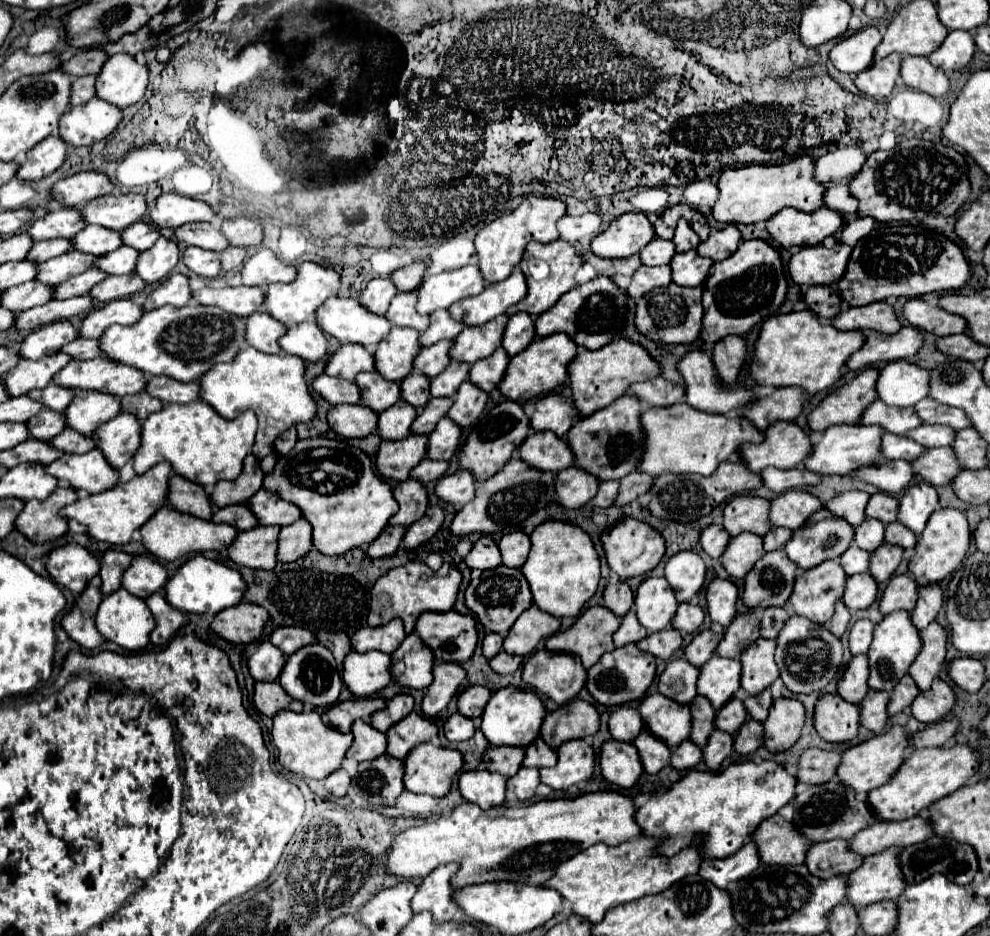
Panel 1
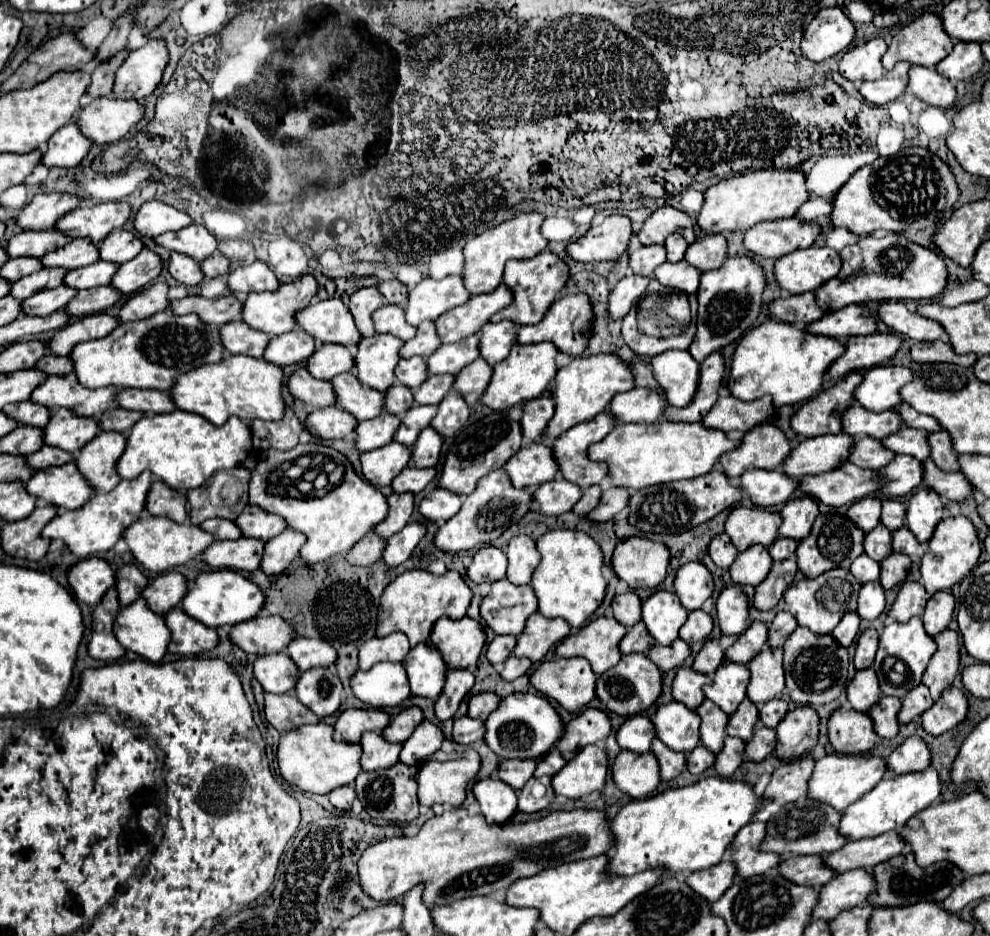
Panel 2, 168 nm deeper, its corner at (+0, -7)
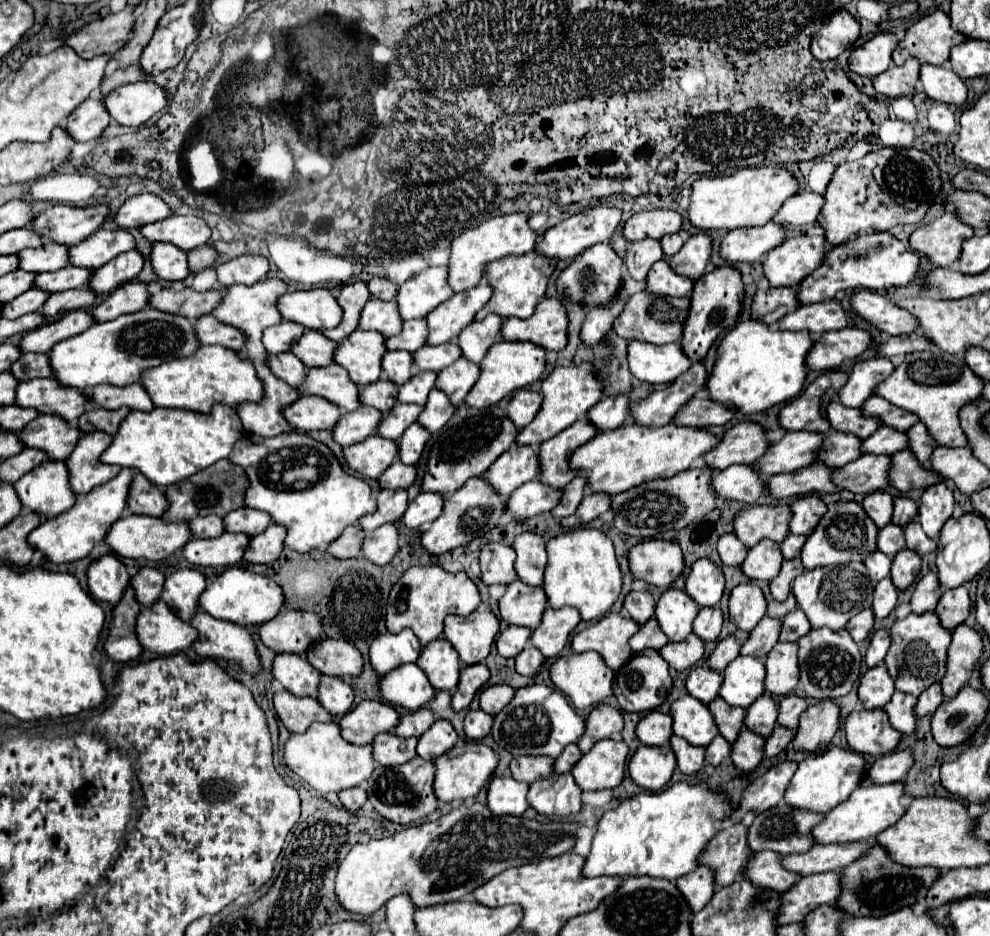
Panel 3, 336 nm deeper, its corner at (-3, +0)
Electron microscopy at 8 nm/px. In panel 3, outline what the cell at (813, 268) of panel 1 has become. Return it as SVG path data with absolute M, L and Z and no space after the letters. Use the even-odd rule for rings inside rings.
M799 234L787 238L781 246L767 252L763 260L765 278L771 282L771 286L799 288L801 280L821 266L825 242L825 236Z

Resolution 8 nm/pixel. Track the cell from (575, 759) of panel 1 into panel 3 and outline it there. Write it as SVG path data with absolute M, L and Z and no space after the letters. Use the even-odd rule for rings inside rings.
M601 740L573 766L573 778L581 790L615 788L623 780L629 748L619 740Z

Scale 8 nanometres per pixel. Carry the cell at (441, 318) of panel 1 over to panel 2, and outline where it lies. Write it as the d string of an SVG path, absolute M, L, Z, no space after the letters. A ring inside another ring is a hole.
M432 321L430 323L420 323L416 337L402 345L400 357L414 357L414 355L426 357L426 355L434 353L438 347L440 347L440 339L434 331L434 323Z

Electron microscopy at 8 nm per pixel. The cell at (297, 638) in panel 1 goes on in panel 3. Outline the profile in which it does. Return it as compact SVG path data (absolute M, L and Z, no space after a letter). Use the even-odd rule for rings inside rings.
M333 638L317 640L305 656L313 664L313 668L317 668L321 674L331 674L339 678L357 676L361 674L363 668L359 650L347 640L333 640Z

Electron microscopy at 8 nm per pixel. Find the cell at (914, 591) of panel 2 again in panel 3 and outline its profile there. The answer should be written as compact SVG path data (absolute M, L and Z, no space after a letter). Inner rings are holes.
M929 572L925 574L915 590L913 590L913 596L911 596L911 612L913 614L923 614L923 612L931 612L935 610L937 606L937 600L941 598L943 594L943 588L939 586L939 580L937 580L937 574L935 572Z

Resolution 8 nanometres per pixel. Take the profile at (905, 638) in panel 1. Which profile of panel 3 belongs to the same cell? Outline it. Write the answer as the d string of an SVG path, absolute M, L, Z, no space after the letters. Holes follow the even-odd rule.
M933 612L909 614L903 620L895 620L891 626L891 648L885 656L885 666L895 682L895 690L919 696L925 688L939 682L945 674L945 656L951 644L951 632L945 630Z

